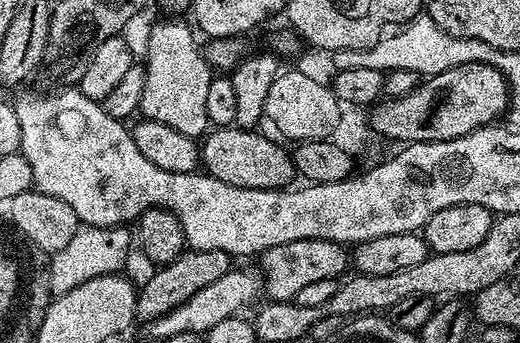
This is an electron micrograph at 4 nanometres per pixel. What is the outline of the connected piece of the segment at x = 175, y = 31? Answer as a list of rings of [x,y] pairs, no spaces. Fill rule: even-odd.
[[[183,18],[163,19],[167,20],[153,25],[147,36],[145,90],[141,94],[138,111],[144,120],[161,122],[164,126],[173,126],[173,130],[181,130],[181,134],[199,138],[209,128],[205,101],[209,98],[213,69],[207,62],[201,44],[199,48],[195,41],[196,33],[192,25],[187,25]]]

